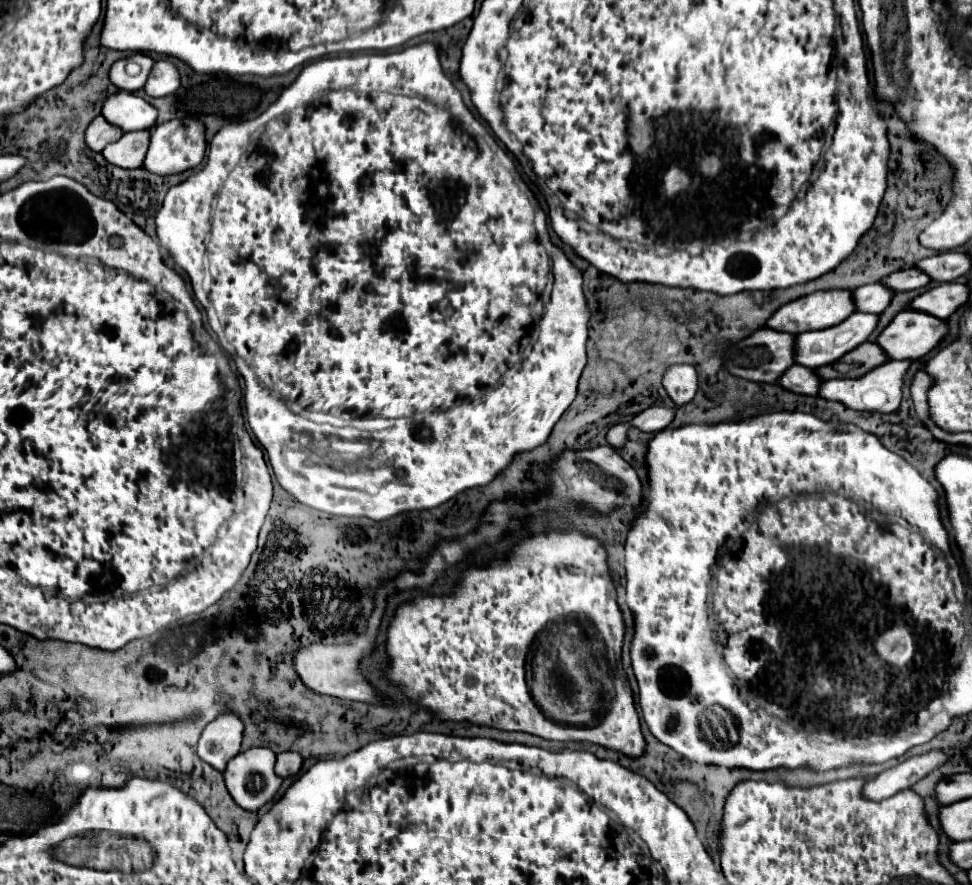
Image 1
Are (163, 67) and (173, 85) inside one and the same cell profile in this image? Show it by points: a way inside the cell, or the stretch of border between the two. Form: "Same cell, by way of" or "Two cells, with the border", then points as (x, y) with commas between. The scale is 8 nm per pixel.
Same cell, by way of (167, 78)

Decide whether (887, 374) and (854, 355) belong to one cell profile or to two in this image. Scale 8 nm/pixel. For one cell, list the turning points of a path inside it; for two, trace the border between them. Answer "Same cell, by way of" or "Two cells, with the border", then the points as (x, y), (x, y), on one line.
Two cells, with the border (863, 373), (870, 372), (873, 368), (877, 368), (877, 366), (882, 366), (883, 364), (885, 364), (885, 362), (889, 362), (890, 359)

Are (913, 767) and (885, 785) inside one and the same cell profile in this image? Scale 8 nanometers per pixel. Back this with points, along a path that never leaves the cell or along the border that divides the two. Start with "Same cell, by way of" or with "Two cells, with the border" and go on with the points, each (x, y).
Same cell, by way of (891, 780)

